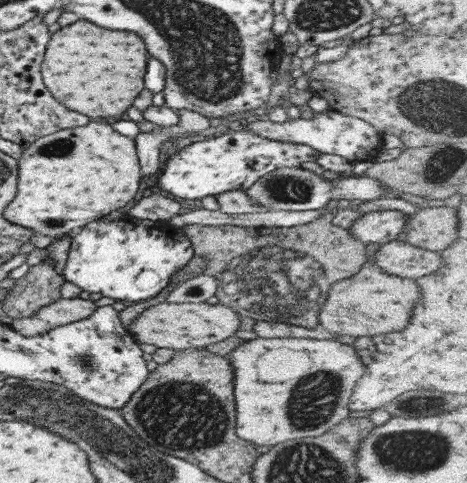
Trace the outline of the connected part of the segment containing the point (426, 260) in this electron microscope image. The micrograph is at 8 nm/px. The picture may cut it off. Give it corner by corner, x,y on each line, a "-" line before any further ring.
403,239
380,245
373,255
376,266
384,272
402,278
422,278
442,266
440,254
420,250

